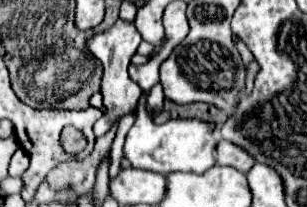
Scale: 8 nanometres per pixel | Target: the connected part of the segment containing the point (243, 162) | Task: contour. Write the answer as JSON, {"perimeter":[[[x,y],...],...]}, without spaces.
{"perimeter":[[[223,139],[215,147],[215,159],[217,159],[217,165],[229,165],[243,173],[247,173],[249,167],[255,163],[255,159],[251,155],[247,155],[241,147],[237,147],[229,141],[223,141]]]}

